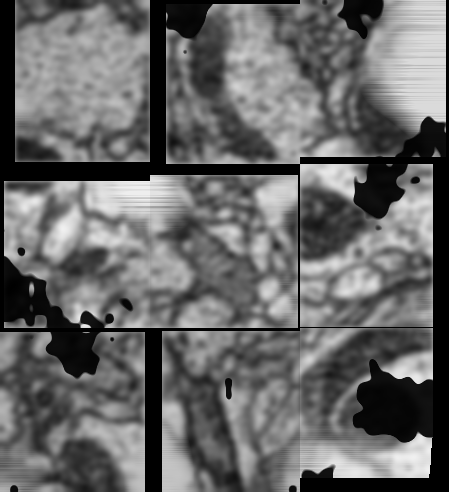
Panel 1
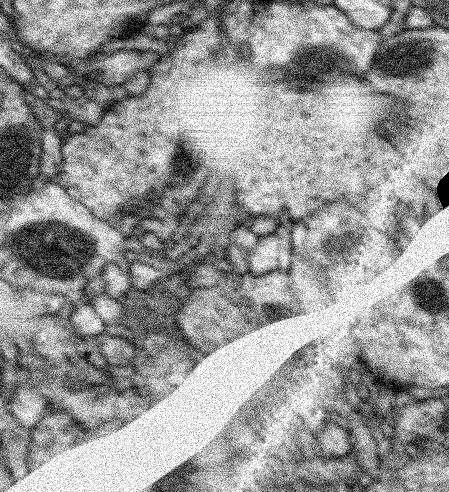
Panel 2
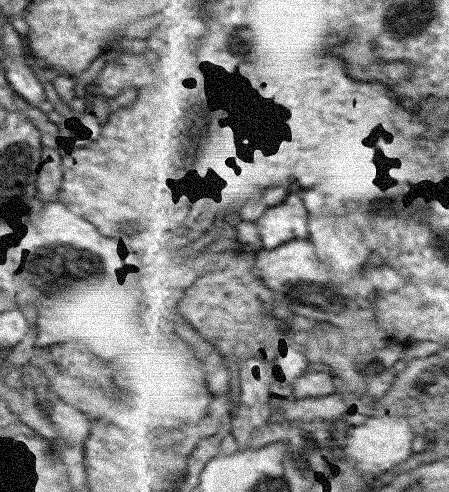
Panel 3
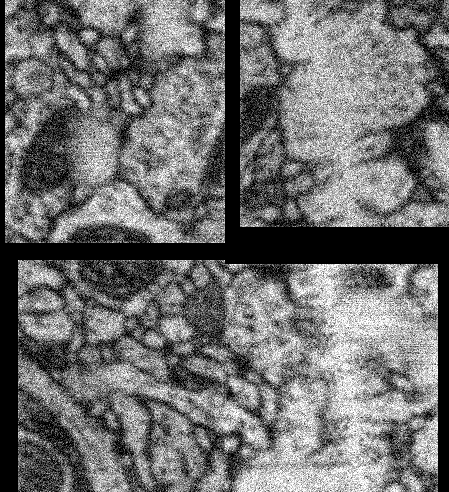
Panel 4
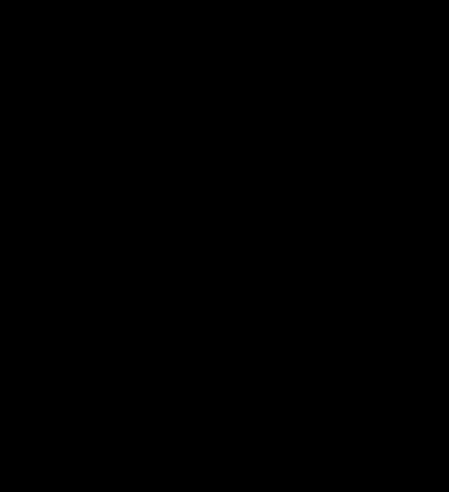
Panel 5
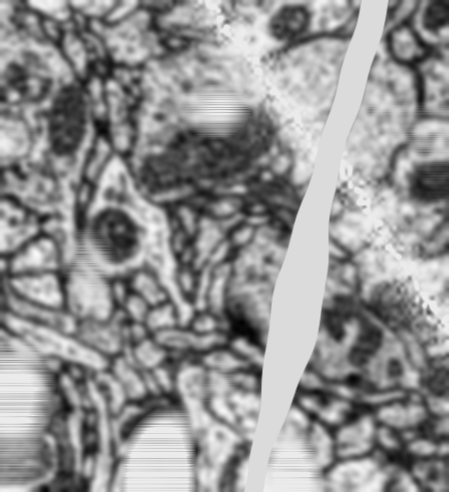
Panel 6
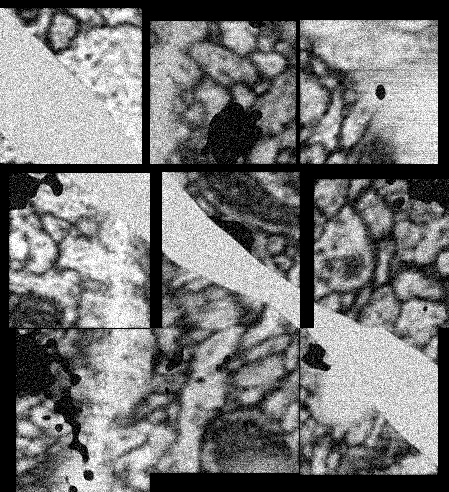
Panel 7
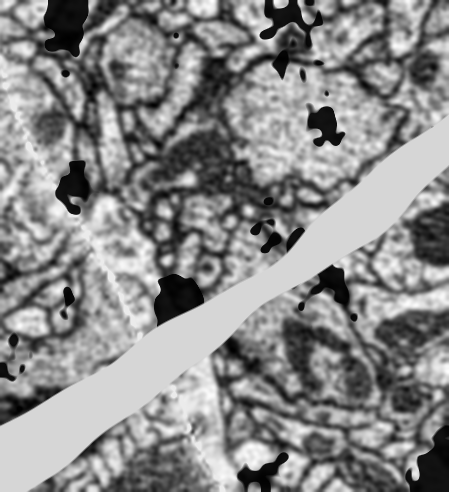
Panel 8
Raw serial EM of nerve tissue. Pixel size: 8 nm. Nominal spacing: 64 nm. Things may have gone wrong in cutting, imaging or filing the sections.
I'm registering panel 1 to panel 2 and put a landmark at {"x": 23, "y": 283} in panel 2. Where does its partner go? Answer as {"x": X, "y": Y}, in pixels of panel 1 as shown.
{"x": 334, "y": 268}

